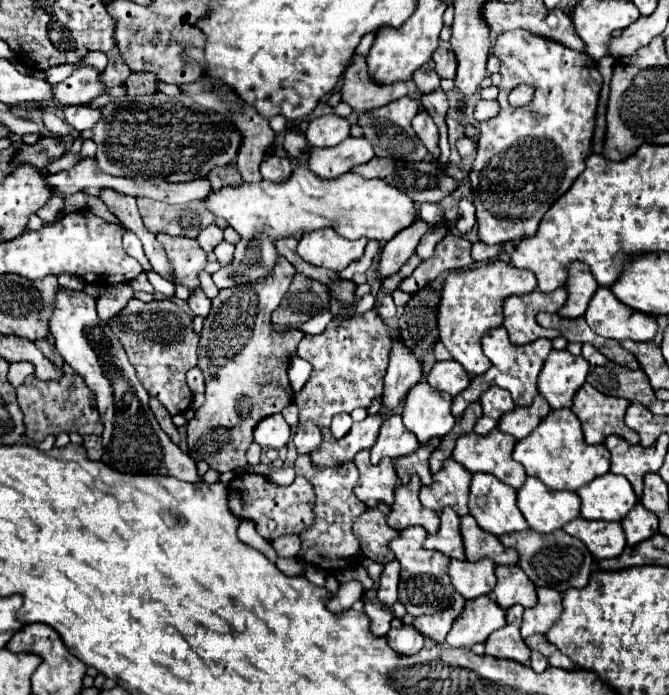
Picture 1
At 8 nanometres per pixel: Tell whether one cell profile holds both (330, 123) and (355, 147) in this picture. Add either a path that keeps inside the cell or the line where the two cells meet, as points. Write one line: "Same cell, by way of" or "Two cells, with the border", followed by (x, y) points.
Two cells, with the border (309, 147), (328, 148), (338, 146), (339, 144), (341, 144), (341, 142), (344, 142), (347, 138), (350, 137)

